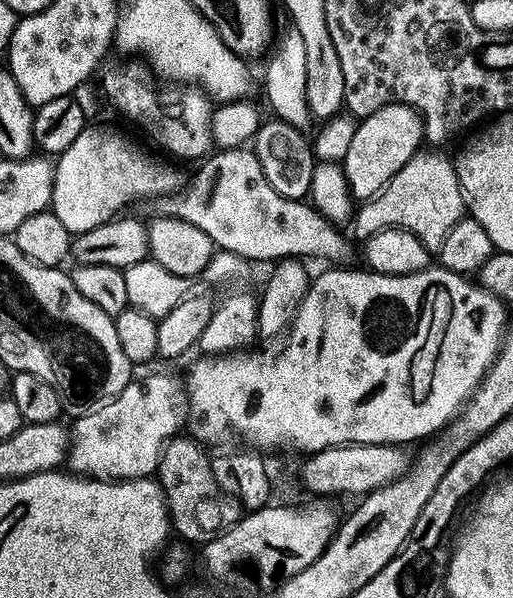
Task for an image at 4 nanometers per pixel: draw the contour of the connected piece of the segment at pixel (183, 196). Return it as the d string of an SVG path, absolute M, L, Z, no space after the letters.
M247 146L235 147L229 151L217 150L209 154L199 164L200 172L187 180L179 193L159 196L155 200L157 216L172 216L196 225L210 237L210 241L221 251L238 254L247 261L254 259L290 259L313 255L316 259L344 259L351 253L352 247L335 231L337 229L324 218L314 206L301 200L288 200L276 193L266 181L266 174L259 165L256 152Z

